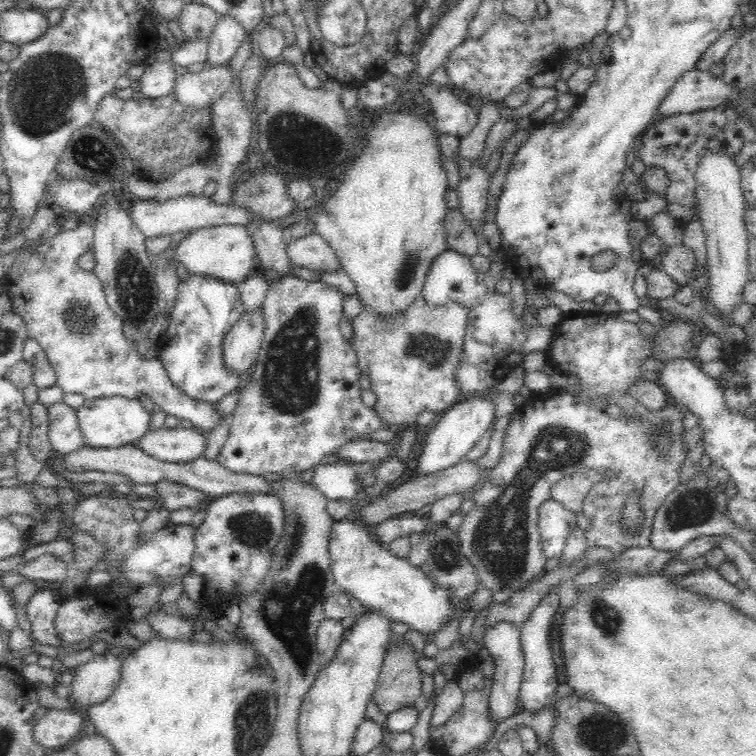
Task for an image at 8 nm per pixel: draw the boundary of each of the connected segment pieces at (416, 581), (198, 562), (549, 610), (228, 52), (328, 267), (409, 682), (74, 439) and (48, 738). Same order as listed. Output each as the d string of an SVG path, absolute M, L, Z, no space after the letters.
M336 520L330 526L328 558L335 586L353 596L366 609L372 609L394 622L405 622L410 629L429 635L438 633L452 616L461 616L463 610L452 609L447 592L426 575L421 568L412 566L406 558L390 552L388 546L377 541L373 529L358 520Z
M232 493L211 499L205 507L207 513L203 522L194 528L194 552L190 558L190 568L202 578L202 606L211 604L223 611L259 591L269 571L274 549L282 538L285 514L281 499L272 494Z
M562 583L550 586L548 594L538 602L536 609L532 610L530 616L521 630L521 648L525 658L525 668L519 690L519 702L521 710L528 712L536 712L540 708L544 708L546 704L550 704L556 695L556 688L559 686L556 674L556 666L553 651L551 648L551 628L554 626L557 618L560 616L560 595L558 591L562 588Z
M229 14L219 15L207 38L207 66L227 64L245 40L246 30Z
M315 231L304 237L288 238L286 255L292 266L312 271L334 271L341 268L332 247Z
M398 638L397 644L389 648L373 692L373 701L378 704L380 712L387 715L401 708L412 707L423 694L424 673L415 653L404 638Z
M58 402L47 408L49 416L49 441L51 448L58 454L75 453L86 447L84 435L79 429L77 412L64 402Z
M48 709L33 725L33 738L46 751L60 750L73 743L87 729L82 716L70 709Z

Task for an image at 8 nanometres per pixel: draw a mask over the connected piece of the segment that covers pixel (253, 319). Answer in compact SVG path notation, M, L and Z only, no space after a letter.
M256 309L251 313L244 312L239 321L222 338L222 363L228 371L240 376L240 379L250 373L259 355L264 332L264 313L262 312L263 309Z

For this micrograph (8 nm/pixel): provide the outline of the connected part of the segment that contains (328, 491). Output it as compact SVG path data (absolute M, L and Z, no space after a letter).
M371 462L320 464L314 468L312 485L330 500L346 499L356 497L359 490L356 476L362 472L370 472Z

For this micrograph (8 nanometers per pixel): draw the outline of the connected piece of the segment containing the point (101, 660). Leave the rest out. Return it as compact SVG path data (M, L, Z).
M112 655L96 656L94 660L72 670L74 682L70 686L70 698L76 698L80 704L97 705L104 702L117 689L122 680L122 657Z

